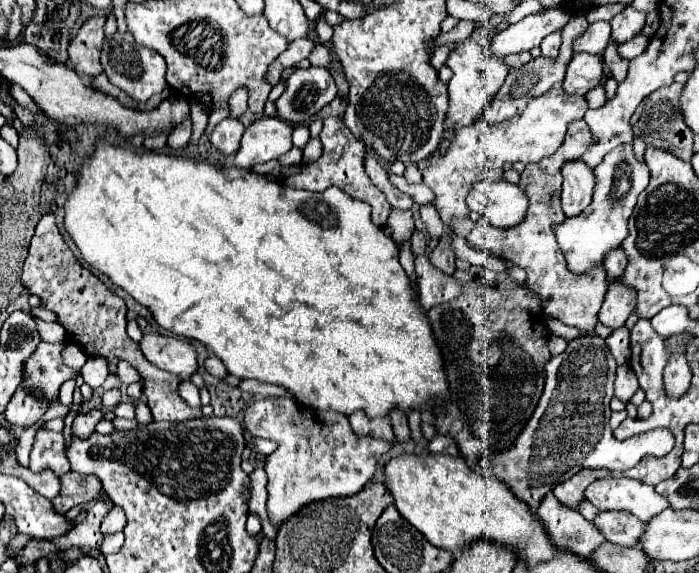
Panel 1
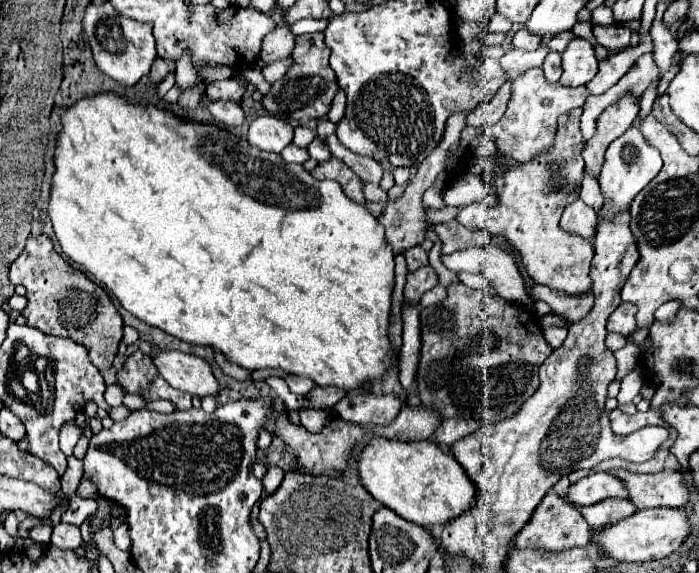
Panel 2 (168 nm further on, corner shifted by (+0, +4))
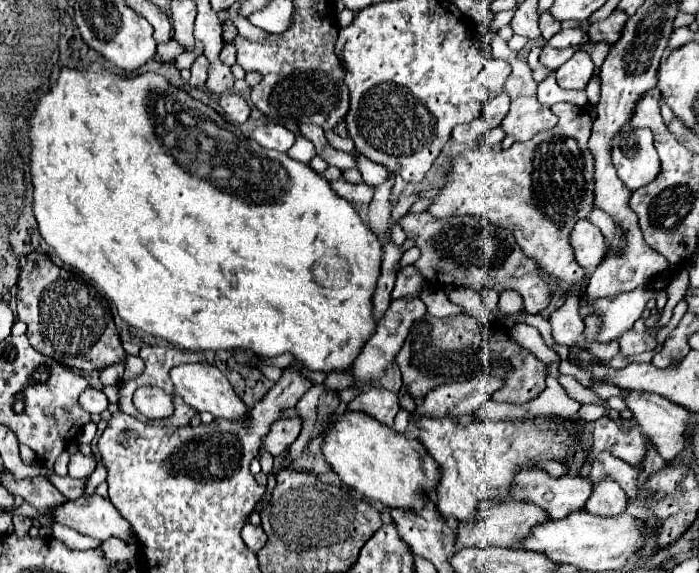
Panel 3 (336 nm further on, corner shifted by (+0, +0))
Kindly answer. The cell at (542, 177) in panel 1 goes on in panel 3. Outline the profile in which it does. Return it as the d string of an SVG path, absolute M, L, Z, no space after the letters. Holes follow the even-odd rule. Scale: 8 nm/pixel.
M556 103L552 105L552 111L558 117L558 125L552 131L538 133L526 143L514 143L506 151L502 151L500 147L482 145L480 149L470 149L454 159L448 181L442 193L434 197L434 203L428 211L438 219L446 219L452 215L478 215L488 219L490 223L496 223L496 227L510 229L524 255L534 259L538 263L538 269L560 281L578 283L584 279L586 273L574 259L574 251L568 243L568 233L572 231L572 225L578 219L586 217L594 205L592 155L586 147L592 119L584 107L576 107L572 103Z

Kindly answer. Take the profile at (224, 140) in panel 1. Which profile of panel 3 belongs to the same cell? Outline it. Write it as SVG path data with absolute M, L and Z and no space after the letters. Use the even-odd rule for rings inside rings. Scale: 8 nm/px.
M226 93L220 97L220 107L224 111L224 117L230 121L230 123L236 123L236 125L242 125L248 115L250 115L250 107L248 103L242 99L242 95L238 93Z

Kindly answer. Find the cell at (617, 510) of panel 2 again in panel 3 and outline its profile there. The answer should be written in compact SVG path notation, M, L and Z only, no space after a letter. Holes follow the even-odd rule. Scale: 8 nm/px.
M602 481L594 485L594 493L586 505L586 509L592 515L600 515L600 517L622 515L626 507L628 507L628 497L624 491L620 491L620 487L614 481Z

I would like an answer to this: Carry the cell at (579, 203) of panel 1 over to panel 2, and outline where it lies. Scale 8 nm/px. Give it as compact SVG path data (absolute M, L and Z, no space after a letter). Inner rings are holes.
M578 199L572 205L568 205L564 209L564 213L562 213L562 219L560 219L560 229L562 231L568 231L568 233L578 235L578 237L584 237L588 241L596 235L596 225L598 225L596 211L586 207L582 203L582 199Z

